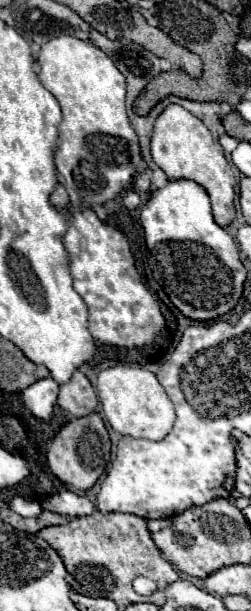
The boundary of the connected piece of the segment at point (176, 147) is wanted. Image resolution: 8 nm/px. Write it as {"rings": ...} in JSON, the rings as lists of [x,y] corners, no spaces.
{"rings":[[[170,104],[156,120],[152,134],[152,160],[166,172],[168,180],[188,178],[200,184],[212,204],[214,222],[226,228],[234,220],[234,172],[210,130],[180,104]]]}

